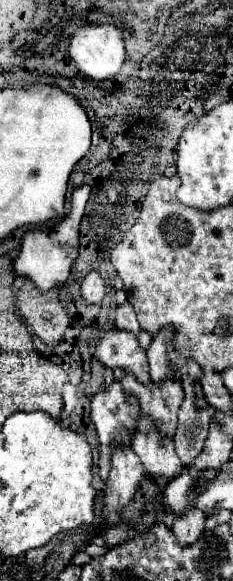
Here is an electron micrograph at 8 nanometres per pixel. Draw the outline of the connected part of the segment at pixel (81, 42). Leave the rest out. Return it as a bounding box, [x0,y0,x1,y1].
[70,23,124,81]

